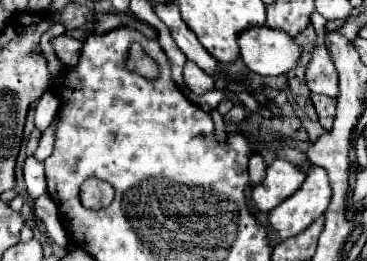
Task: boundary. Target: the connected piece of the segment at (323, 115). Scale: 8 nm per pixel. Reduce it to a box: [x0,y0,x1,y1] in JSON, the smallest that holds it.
[311,94,337,130]

